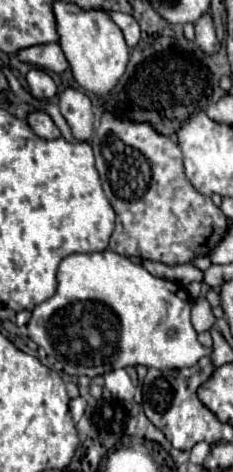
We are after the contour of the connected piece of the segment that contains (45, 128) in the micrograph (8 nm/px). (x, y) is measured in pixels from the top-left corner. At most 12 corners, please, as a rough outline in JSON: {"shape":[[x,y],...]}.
{"shape":[[34,111],[26,123],[42,139],[56,139],[58,127],[46,111]]}

